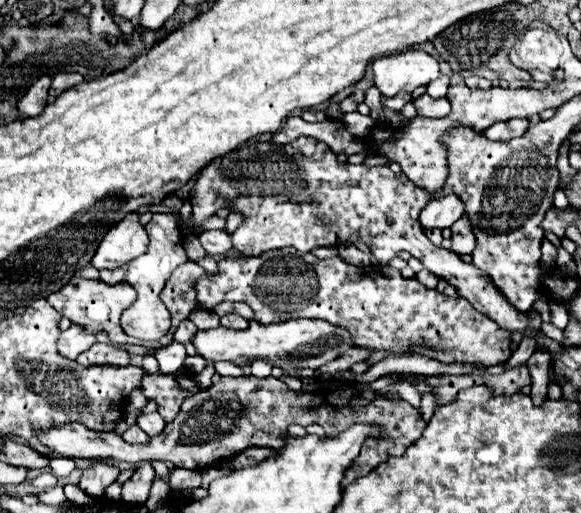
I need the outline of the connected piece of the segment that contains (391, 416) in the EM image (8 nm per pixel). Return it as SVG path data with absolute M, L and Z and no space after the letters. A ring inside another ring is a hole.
M225 376L217 384L207 390L189 396L177 418L163 428L159 436L153 436L147 444L127 444L121 436L111 432L91 432L85 424L71 422L55 428L47 428L37 432L39 442L47 444L53 452L65 458L81 458L81 460L101 460L101 462L131 462L139 464L145 460L165 460L173 466L189 468L189 470L203 470L223 458L231 458L237 452L243 452L251 446L267 446L273 450L281 448L281 434L287 434L289 424L321 424L327 436L333 436L341 430L347 430L351 424L365 422L365 424L379 424L383 428L381 438L365 440L359 458L347 470L345 480L353 482L365 474L369 474L377 464L387 462L391 456L403 456L405 448L411 446L415 440L421 438L425 430L425 420L421 418L419 410L413 408L409 402L389 402L383 396L377 396L371 390L359 390L349 384L341 384L337 390L331 392L289 392L281 380L269 378L255 378L255 376L241 376L231 378Z

